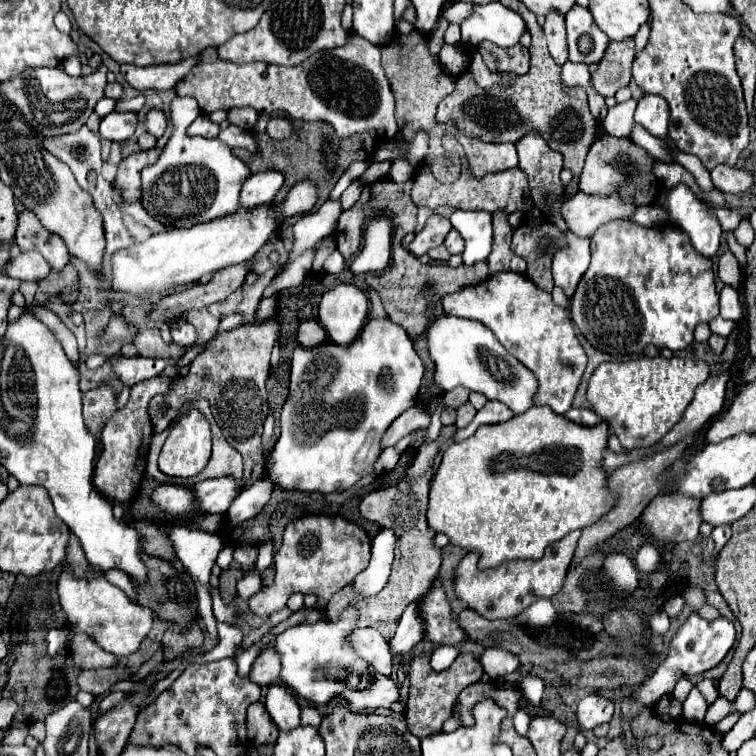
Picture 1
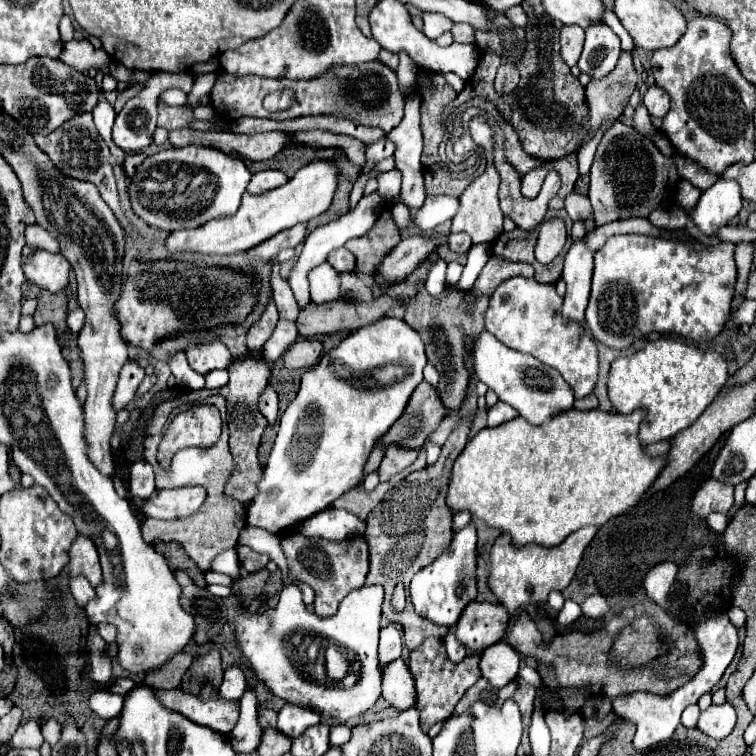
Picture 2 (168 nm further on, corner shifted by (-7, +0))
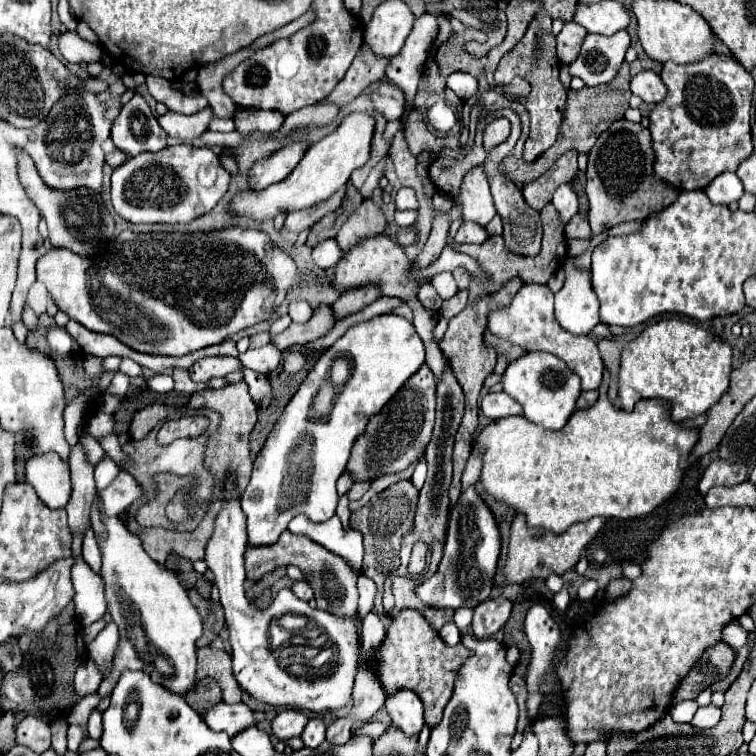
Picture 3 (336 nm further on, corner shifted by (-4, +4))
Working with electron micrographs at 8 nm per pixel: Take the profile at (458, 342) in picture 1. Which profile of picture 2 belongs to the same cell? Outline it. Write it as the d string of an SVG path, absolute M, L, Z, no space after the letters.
M488 330L480 332L474 338L470 350L470 364L474 364L474 374L478 380L482 380L490 390L496 392L502 402L508 402L512 408L518 410L522 418L526 418L534 426L544 424L560 410L570 410L574 404L574 394L570 386L554 368L542 364L528 354L510 350Z

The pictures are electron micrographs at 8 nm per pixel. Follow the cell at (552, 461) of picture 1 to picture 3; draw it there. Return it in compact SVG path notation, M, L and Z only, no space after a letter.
M604 370L597 404L587 410L577 410L565 428L557 432L533 424L525 416L509 416L491 422L475 438L475 444L485 448L481 472L485 492L507 502L517 512L527 514L529 526L545 528L555 534L563 534L569 526L587 522L595 516L639 518L673 498L679 490L683 472L687 470L691 450L699 440L699 430L685 428L671 420L671 404L661 398L641 400L631 412L615 408L607 400L609 380L609 371Z

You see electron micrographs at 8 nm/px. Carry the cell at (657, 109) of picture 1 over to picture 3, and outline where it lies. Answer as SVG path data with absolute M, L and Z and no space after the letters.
M641 70L635 78L631 78L631 92L639 96L643 102L655 104L665 98L667 88L659 74L655 74L653 70Z

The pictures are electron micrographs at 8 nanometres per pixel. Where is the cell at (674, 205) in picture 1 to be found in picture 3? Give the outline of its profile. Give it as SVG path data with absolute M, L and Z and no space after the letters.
M725 172L705 188L705 194L713 204L731 204L741 198L743 184L735 172Z

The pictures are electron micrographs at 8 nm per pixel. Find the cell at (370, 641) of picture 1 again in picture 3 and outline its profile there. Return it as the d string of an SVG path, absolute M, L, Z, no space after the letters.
M401 690L389 696L385 700L385 710L391 714L393 724L407 736L417 736L425 726L423 704L411 690Z

